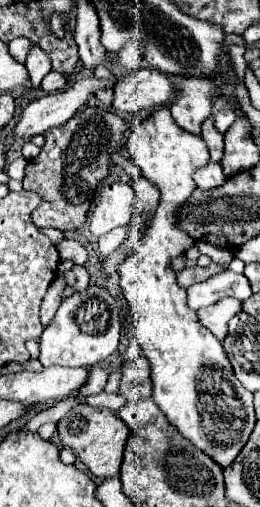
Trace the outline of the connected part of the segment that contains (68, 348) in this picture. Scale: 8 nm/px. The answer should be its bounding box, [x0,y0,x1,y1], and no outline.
[39,285,121,367]

